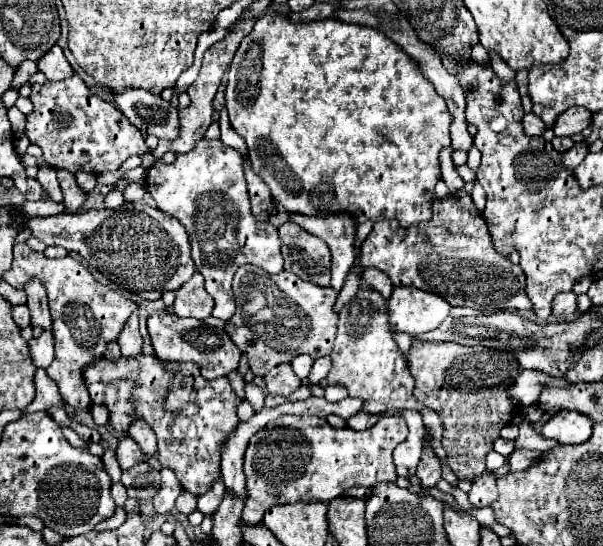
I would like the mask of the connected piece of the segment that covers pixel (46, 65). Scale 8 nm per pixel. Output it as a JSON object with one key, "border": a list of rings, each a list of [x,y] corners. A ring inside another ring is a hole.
{"border":[[[56,43],[56,47],[52,47],[52,51],[48,51],[48,55],[44,55],[44,59],[40,59],[40,63],[36,63],[38,69],[46,75],[48,81],[60,81],[66,79],[74,73],[74,69],[70,67],[70,63],[66,61],[62,47]]]}

